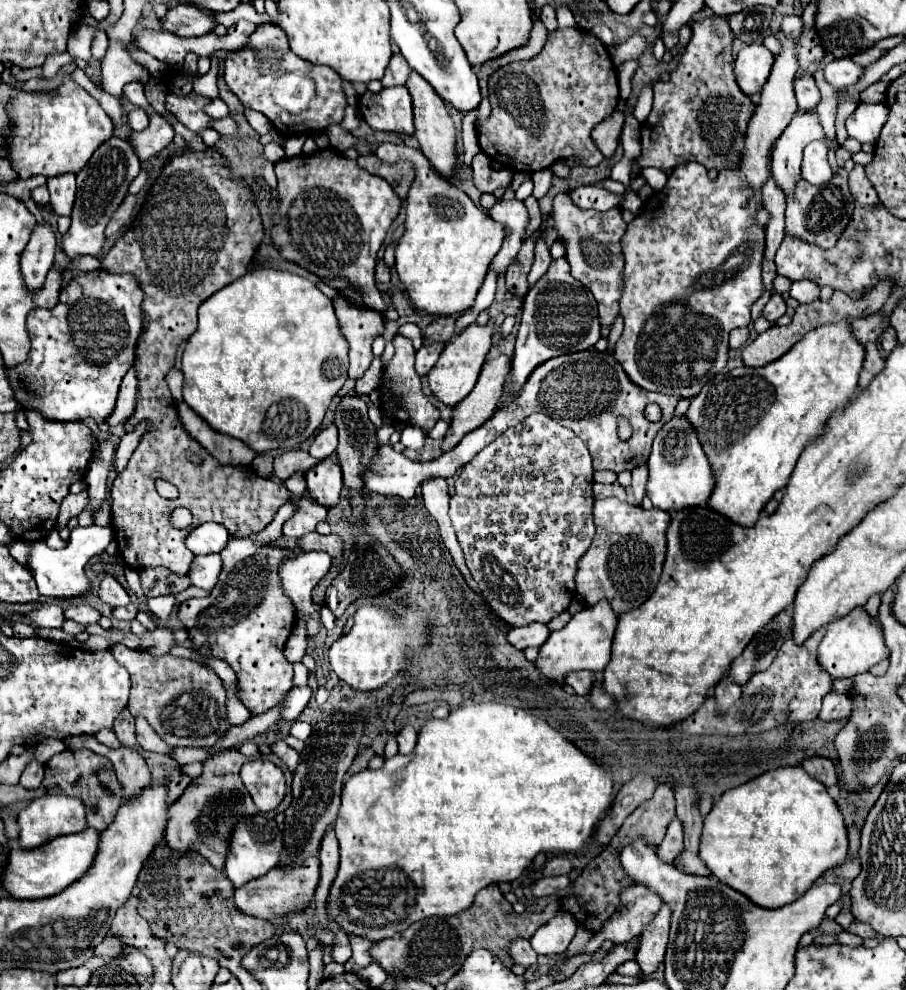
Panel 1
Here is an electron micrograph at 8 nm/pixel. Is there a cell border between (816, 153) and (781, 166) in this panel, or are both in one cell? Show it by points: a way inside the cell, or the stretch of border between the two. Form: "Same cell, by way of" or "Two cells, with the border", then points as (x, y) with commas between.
Two cells, with the border (800, 176), (803, 151), (810, 142), (825, 141), (829, 150)

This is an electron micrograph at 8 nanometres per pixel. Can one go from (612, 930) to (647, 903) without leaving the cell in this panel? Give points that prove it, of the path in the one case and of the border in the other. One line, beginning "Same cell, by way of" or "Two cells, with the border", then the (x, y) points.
Same cell, by way of (628, 916)

